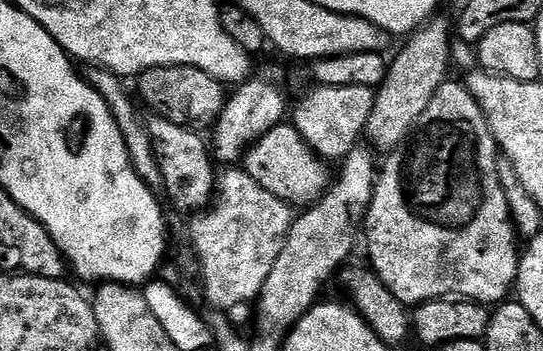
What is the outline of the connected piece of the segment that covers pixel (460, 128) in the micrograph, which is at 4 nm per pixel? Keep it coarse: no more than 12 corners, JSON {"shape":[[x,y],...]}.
{"shape":[[446,80],[384,158],[363,245],[406,307],[496,307],[511,197]]}

